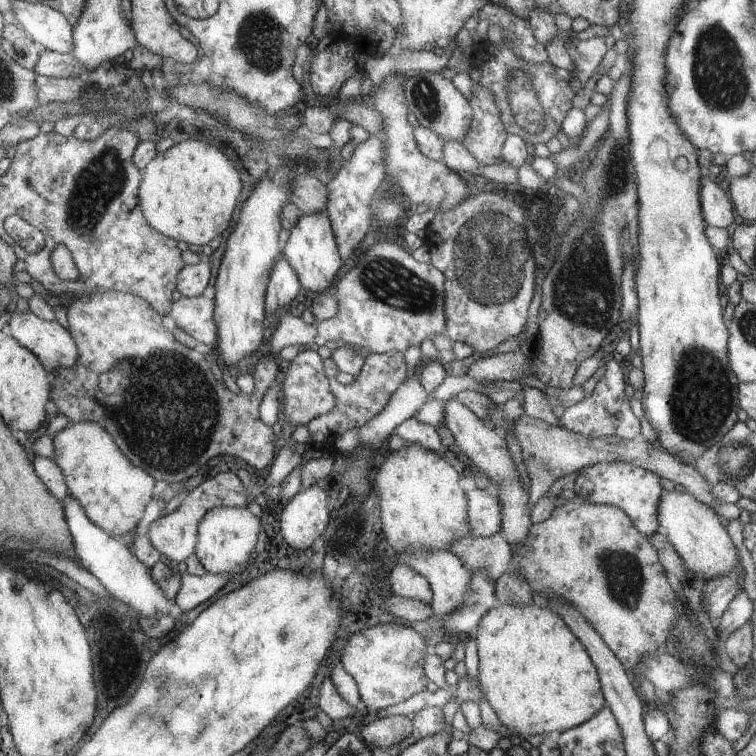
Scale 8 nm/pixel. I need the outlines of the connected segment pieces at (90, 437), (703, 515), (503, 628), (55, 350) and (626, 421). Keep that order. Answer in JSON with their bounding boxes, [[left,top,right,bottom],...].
[[52,422,153,538],[657,491,739,582],[472,602,605,736],[2,310,80,374],[557,359,640,440]]

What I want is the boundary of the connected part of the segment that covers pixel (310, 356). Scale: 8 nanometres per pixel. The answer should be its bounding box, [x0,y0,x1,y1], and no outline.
[281,349,335,427]

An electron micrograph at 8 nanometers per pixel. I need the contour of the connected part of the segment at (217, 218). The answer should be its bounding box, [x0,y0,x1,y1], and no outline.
[141,138,242,247]

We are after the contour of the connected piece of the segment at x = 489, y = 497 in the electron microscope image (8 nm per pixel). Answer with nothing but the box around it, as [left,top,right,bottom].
[469,488,501,537]

